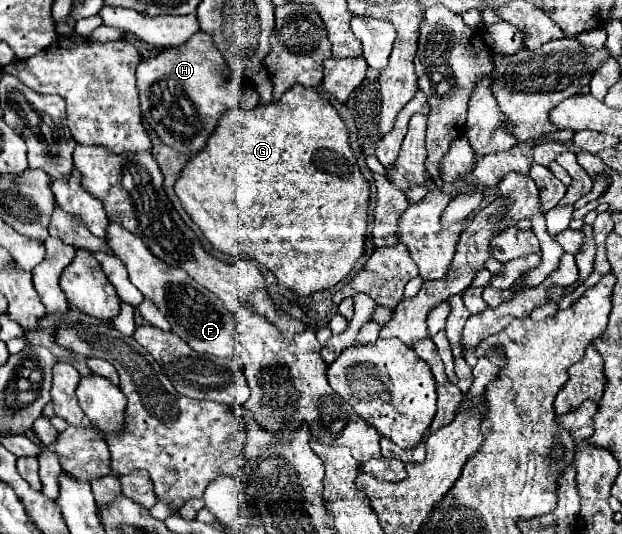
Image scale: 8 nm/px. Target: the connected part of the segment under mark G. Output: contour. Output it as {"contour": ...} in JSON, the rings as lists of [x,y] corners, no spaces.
{"contour":[[[267,70],[253,74],[251,82],[263,104],[253,110],[233,108],[221,116],[205,148],[191,156],[181,170],[175,194],[215,250],[255,260],[271,270],[279,284],[299,296],[309,296],[317,290],[333,288],[347,278],[363,254],[369,184],[359,172],[349,148],[343,120],[315,88],[295,84],[281,100],[273,102],[273,86]]]}

